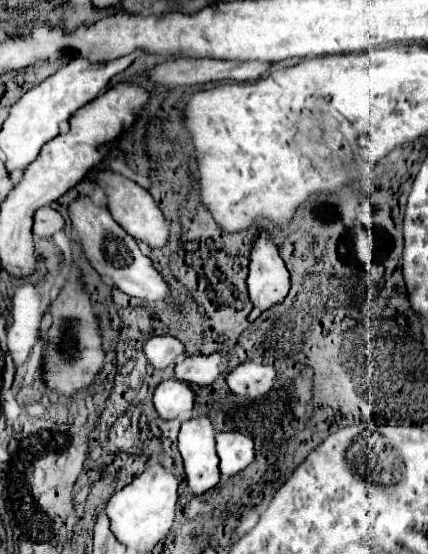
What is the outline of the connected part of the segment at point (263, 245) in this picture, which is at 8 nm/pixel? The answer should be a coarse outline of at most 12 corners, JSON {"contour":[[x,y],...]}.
{"contour":[[261,232],[251,252],[251,320],[291,286],[279,250]]}

